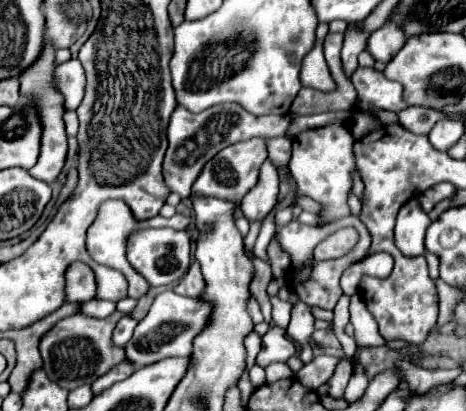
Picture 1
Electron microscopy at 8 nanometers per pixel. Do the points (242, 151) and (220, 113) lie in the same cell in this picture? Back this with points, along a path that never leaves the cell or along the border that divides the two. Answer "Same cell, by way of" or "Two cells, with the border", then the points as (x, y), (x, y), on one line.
Two cells, with the border (197, 181), (205, 164), (218, 155), (219, 152), (222, 152), (223, 148), (231, 147), (237, 142), (249, 141), (258, 137), (266, 139)

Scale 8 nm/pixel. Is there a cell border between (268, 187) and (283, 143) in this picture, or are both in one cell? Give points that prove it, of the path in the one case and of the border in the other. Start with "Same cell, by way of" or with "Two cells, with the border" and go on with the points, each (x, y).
Two cells, with the border (268, 159), (274, 161), (276, 167), (279, 168)

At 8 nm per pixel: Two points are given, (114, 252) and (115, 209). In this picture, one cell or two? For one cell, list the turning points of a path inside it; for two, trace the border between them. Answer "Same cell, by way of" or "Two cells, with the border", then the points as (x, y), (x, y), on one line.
Same cell, by way of (112, 231)

